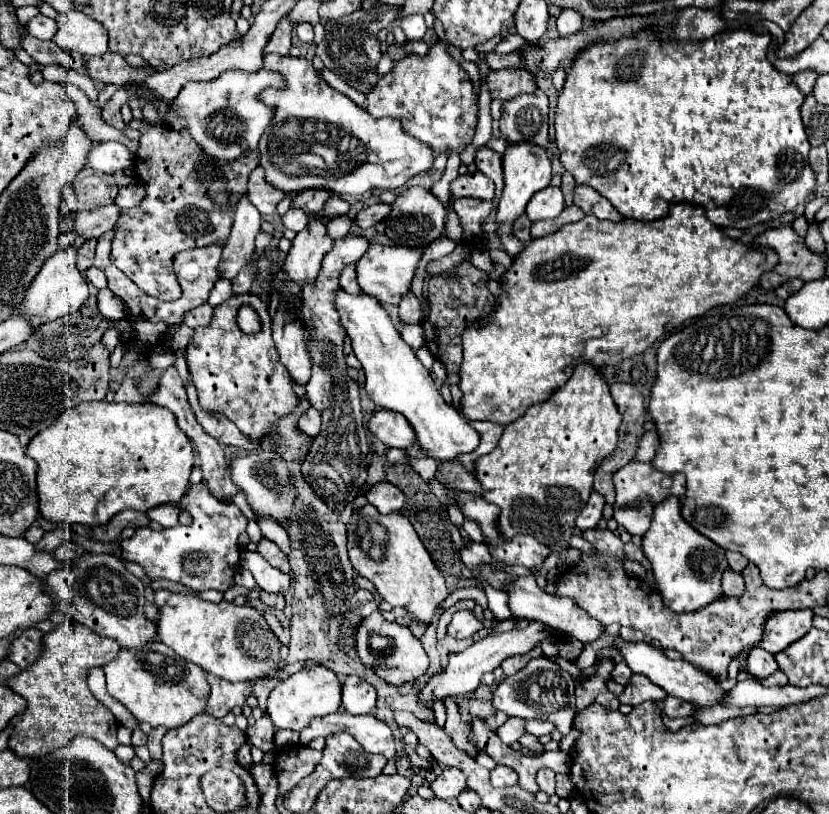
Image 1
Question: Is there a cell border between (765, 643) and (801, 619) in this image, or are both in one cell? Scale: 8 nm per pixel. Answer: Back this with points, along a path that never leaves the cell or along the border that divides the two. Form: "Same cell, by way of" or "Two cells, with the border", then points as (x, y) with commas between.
Same cell, by way of (786, 635)

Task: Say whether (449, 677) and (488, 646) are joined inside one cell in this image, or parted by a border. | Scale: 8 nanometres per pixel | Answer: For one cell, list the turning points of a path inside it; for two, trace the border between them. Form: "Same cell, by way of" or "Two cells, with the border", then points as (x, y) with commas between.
Same cell, by way of (474, 670)

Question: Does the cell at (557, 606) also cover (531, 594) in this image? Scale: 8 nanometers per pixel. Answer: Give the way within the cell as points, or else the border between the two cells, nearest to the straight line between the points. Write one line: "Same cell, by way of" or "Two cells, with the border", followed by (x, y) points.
Same cell, by way of (543, 601)

